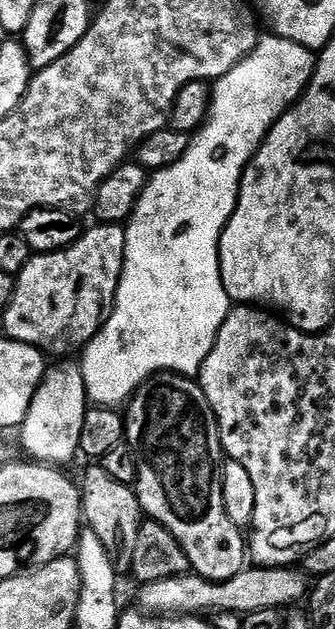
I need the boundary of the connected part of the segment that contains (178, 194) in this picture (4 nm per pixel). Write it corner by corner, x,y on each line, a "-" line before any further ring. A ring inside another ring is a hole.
276,36
258,37
257,47
231,72
212,83
209,114
190,137
187,152
162,170
148,175
137,206
125,226
123,272
113,298
113,308
101,324
101,330
80,351
79,365
90,403
121,408
133,393
156,374
172,372
186,376
201,373
203,360
217,339
223,320
227,320
231,300
223,288
221,275
221,234
231,220
241,191
241,177
257,149
269,135
269,129
305,92
313,78
314,51

